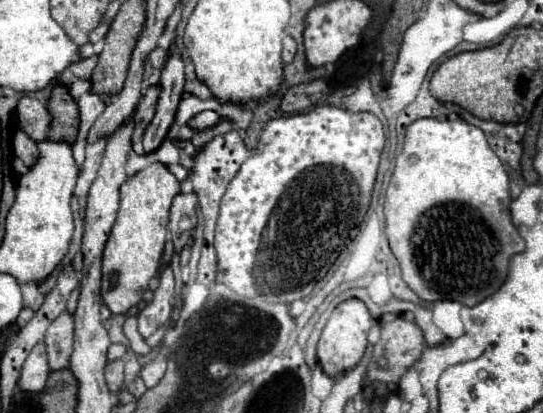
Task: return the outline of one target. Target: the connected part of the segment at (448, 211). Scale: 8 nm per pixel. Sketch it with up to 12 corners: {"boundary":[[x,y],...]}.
{"boundary":[[463,119],[413,121],[387,237],[425,301],[475,305],[525,249]]}

